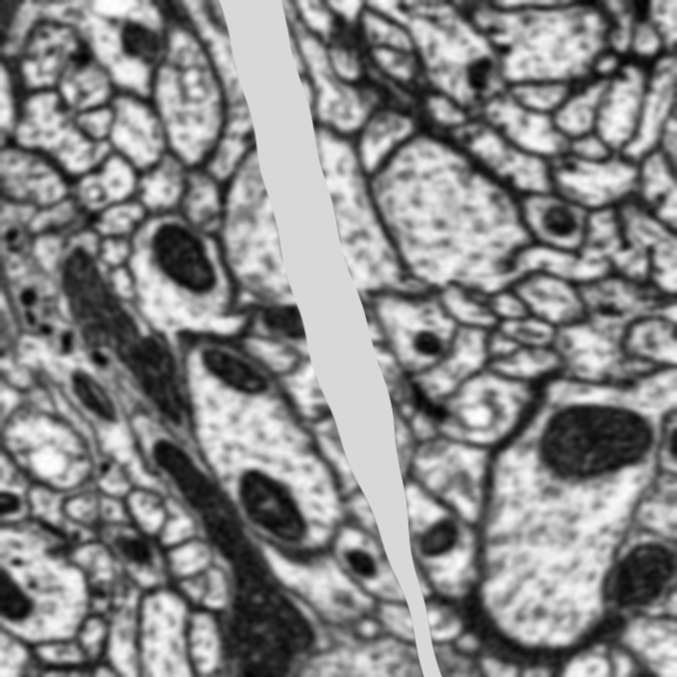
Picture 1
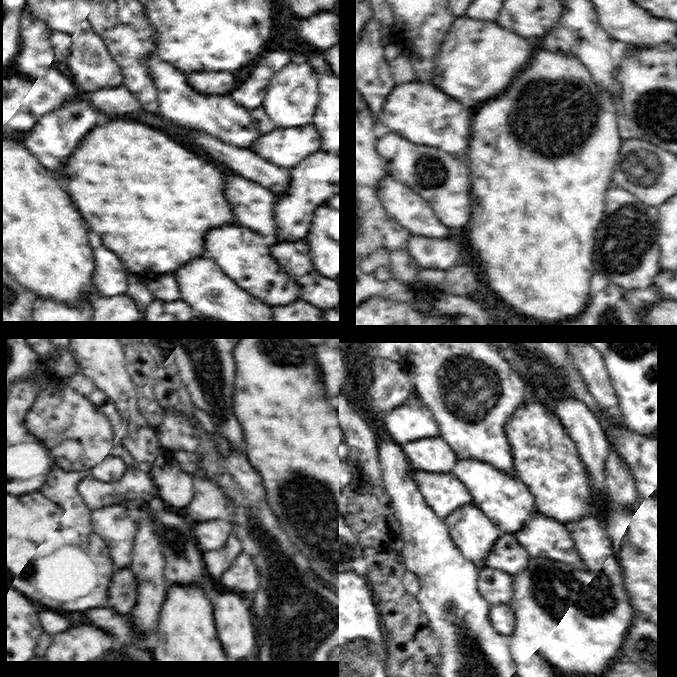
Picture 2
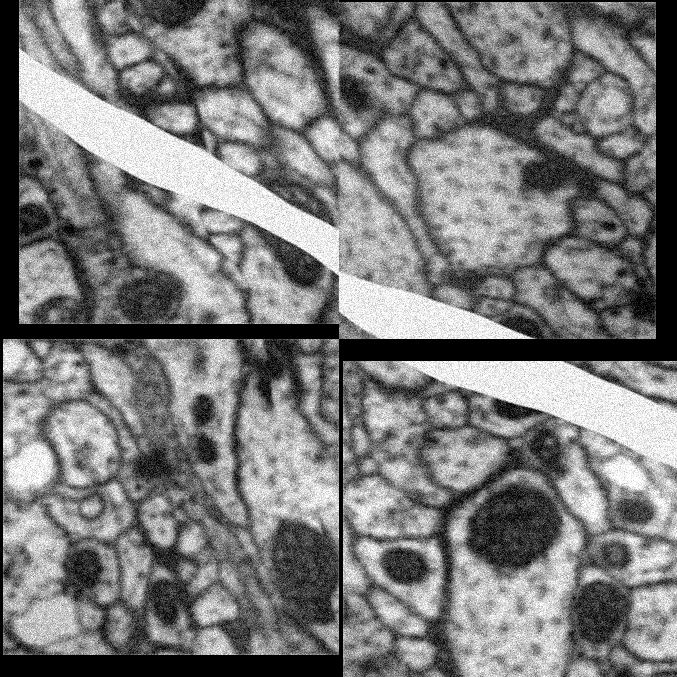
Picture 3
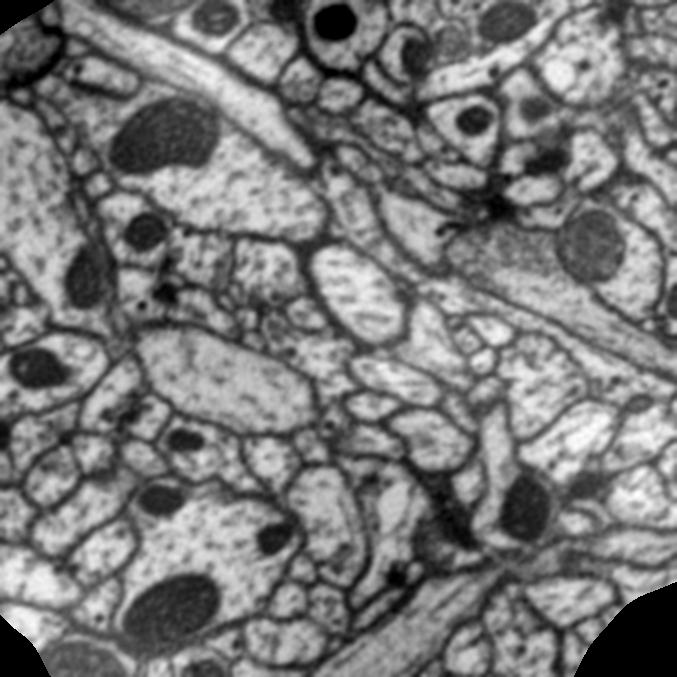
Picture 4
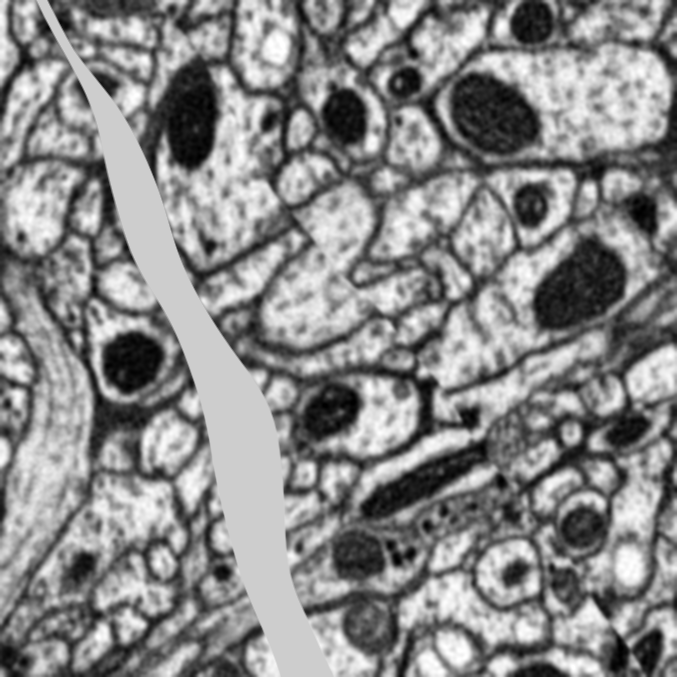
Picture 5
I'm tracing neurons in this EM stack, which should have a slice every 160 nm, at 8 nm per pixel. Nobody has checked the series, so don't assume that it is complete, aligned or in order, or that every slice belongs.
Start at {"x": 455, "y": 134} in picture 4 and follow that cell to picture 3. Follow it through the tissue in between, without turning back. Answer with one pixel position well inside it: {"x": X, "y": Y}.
{"x": 87, "y": 444}

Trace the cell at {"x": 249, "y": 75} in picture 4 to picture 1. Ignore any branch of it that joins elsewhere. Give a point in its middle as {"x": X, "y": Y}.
{"x": 206, "y": 645}

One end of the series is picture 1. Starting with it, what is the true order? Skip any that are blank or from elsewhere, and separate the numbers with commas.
1, 2, 3, 5, 4

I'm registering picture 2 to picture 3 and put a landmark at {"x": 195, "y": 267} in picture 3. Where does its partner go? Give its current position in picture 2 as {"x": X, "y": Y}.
{"x": 476, "y": 613}

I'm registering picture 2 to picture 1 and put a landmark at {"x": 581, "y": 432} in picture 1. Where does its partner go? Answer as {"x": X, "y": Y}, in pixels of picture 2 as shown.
{"x": 547, "y": 94}

